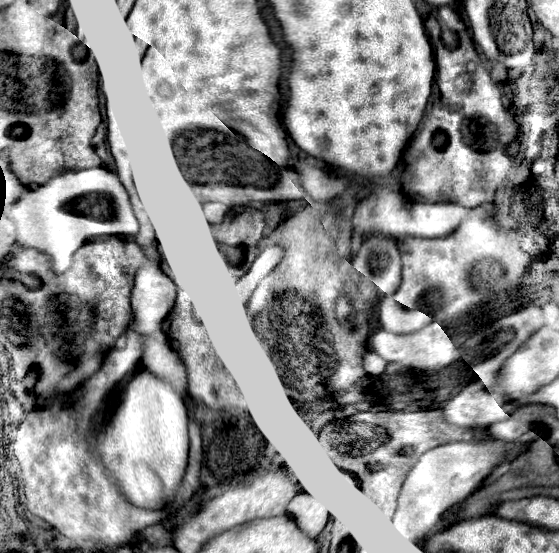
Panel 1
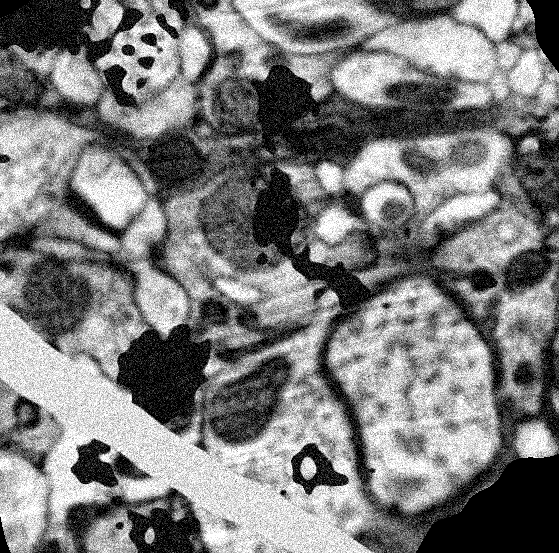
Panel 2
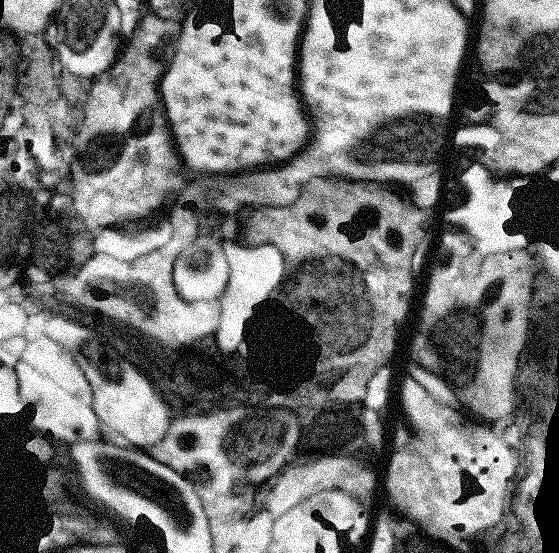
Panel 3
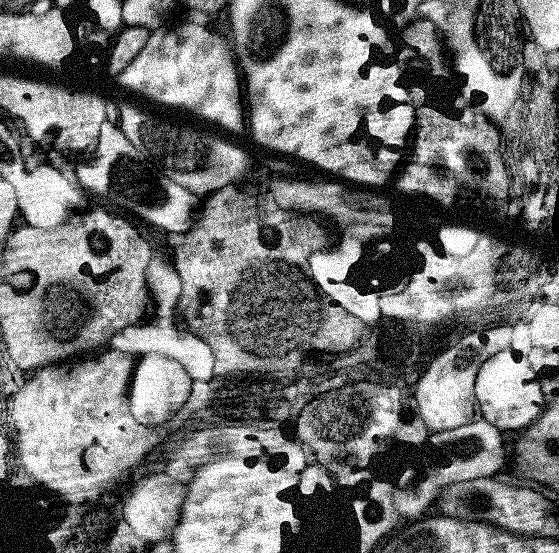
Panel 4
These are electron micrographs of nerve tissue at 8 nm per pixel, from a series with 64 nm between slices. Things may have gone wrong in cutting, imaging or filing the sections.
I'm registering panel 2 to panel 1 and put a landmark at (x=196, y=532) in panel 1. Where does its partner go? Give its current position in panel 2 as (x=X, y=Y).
(x=120, y=111)

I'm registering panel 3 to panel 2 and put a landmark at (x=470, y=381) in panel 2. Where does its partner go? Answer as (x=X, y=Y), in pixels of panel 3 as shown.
(x=190, y=70)

